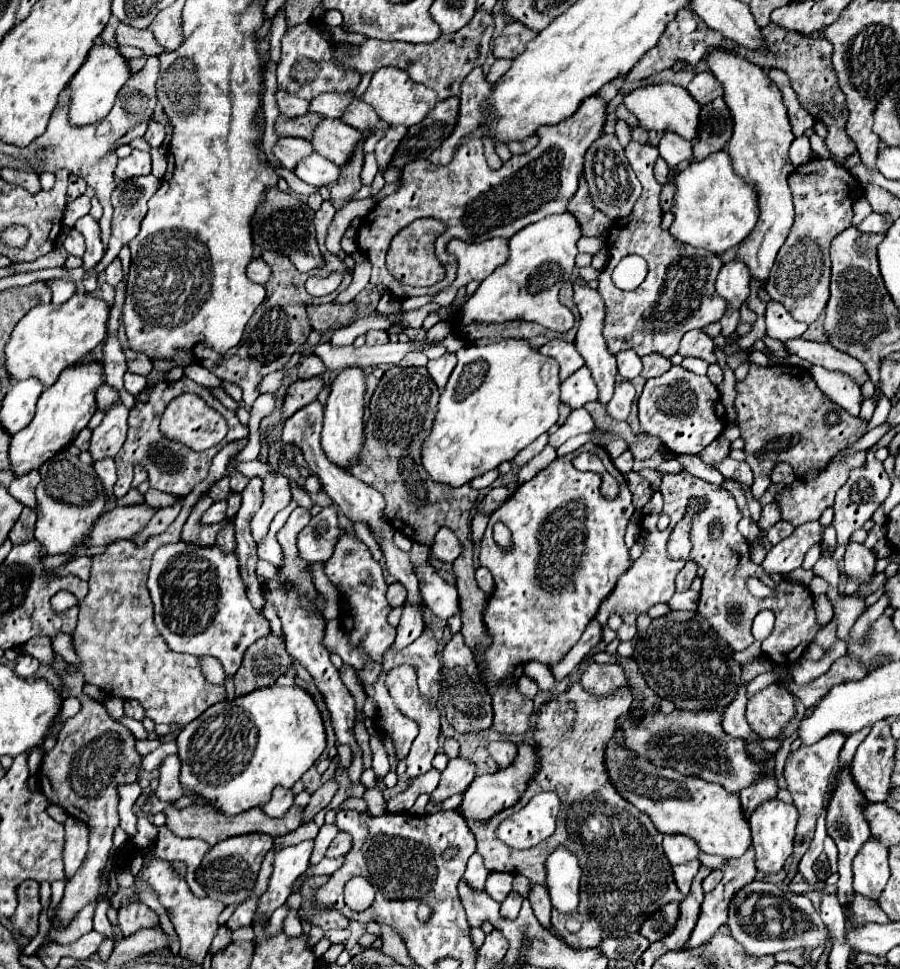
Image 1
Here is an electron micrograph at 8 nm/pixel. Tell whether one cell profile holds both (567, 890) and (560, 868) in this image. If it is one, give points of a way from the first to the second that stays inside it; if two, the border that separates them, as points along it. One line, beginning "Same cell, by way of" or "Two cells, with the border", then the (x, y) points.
Same cell, by way of (564, 890)

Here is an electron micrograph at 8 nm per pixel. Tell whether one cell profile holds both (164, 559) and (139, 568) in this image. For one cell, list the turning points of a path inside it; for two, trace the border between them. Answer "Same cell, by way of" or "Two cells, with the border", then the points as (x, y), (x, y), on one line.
Two cells, with the border (180, 541), (161, 546), (155, 552), (147, 580), (147, 588), (154, 604), (154, 621), (158, 631), (167, 643)

